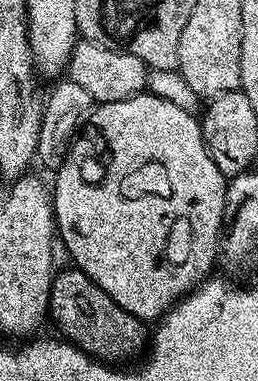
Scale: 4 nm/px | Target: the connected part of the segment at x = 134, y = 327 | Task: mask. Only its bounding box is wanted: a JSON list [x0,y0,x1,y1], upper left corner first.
[48,269,148,365]

